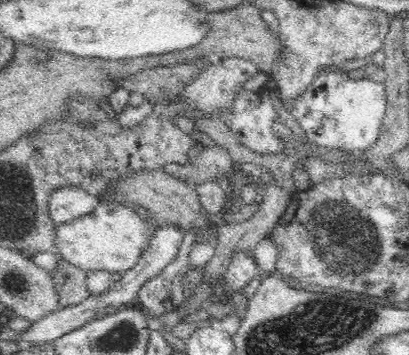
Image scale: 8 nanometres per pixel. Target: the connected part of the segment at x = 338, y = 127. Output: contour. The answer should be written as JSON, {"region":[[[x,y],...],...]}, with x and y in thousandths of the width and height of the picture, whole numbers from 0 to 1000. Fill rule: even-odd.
{"region":[[[804,183],[804,189],[778,206],[738,270],[724,276],[724,293],[714,299],[707,318],[748,375],[756,403],[800,423],[826,420],[875,437],[919,403],[934,372],[929,355],[934,355],[934,335],[949,293],[949,259],[934,234],[902,228],[895,217],[885,225],[866,225],[866,220],[851,217],[848,203],[809,197],[809,192],[822,192],[822,183]]]}

